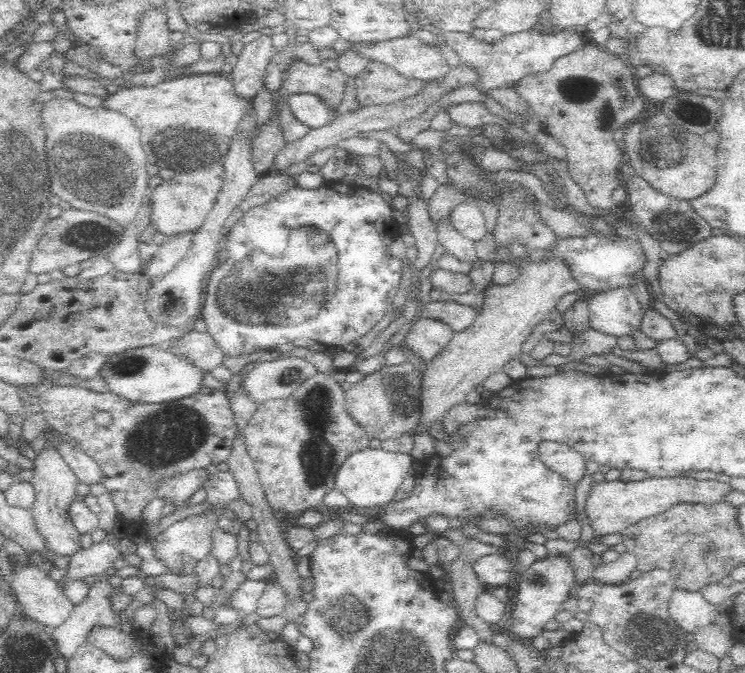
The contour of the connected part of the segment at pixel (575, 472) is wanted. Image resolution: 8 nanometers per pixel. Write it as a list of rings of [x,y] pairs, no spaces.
[[[556,441],[539,444],[538,453],[550,471],[558,472],[567,482],[578,484],[586,474],[586,458],[570,446]]]

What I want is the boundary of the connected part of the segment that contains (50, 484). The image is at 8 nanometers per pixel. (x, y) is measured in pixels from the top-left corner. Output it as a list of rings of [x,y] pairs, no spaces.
[[[47,426],[45,430],[46,443],[44,448],[38,452],[34,466],[34,477],[29,481],[35,488],[35,501],[30,508],[33,519],[37,524],[38,530],[42,536],[49,540],[49,546],[53,546],[53,551],[57,555],[73,555],[81,549],[79,545],[80,533],[74,526],[74,521],[70,518],[70,507],[74,501],[80,499],[80,495],[76,491],[78,488],[78,478],[68,461],[64,459],[62,449],[80,449],[79,442],[70,436],[67,432],[56,430],[51,426]]]

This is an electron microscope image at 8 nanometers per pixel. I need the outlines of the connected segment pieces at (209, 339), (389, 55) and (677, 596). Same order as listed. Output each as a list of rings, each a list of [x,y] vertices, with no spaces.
[[[192,330],[182,340],[167,345],[168,348],[172,348],[172,346],[176,347],[178,351],[182,351],[184,355],[188,355],[198,367],[208,372],[219,365],[223,365],[226,359],[224,349],[208,332]]]
[[[412,33],[400,38],[377,41],[374,44],[355,43],[352,45],[352,49],[370,61],[379,60],[380,62],[385,62],[409,79],[418,79],[424,82],[443,79],[451,69],[438,48],[427,45]]]
[[[676,589],[669,601],[672,618],[691,636],[695,630],[714,624],[718,611],[705,600],[701,591]]]

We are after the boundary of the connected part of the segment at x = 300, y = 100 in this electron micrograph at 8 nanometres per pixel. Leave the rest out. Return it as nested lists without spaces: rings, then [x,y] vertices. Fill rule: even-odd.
[[[289,94],[285,102],[299,124],[318,130],[330,122],[328,107],[318,97],[311,94]]]

